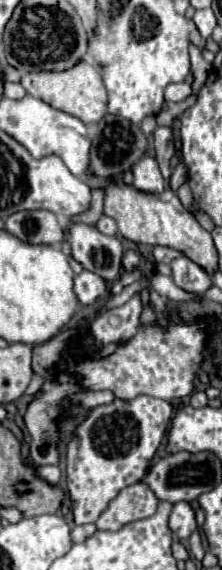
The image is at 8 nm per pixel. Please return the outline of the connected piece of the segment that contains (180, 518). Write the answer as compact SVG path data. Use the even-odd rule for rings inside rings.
M181 501L173 505L173 511L169 515L169 529L179 537L179 539L189 539L189 535L197 529L195 523L195 513L189 503Z

